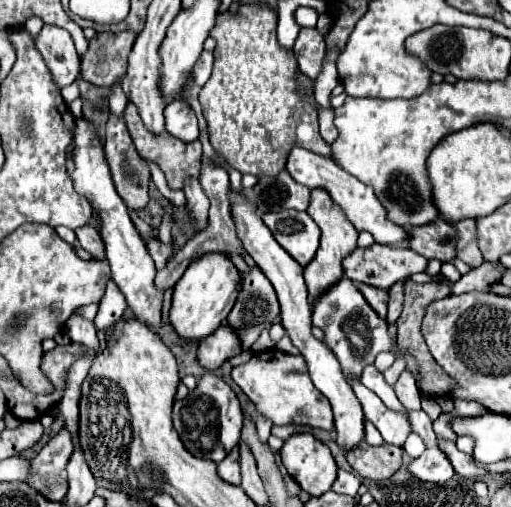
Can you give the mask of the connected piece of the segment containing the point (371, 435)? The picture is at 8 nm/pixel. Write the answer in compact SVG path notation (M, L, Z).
M365 421L365 441L369 445L383 445L385 443L383 437L381 437L381 433L375 429L375 425L371 421Z

